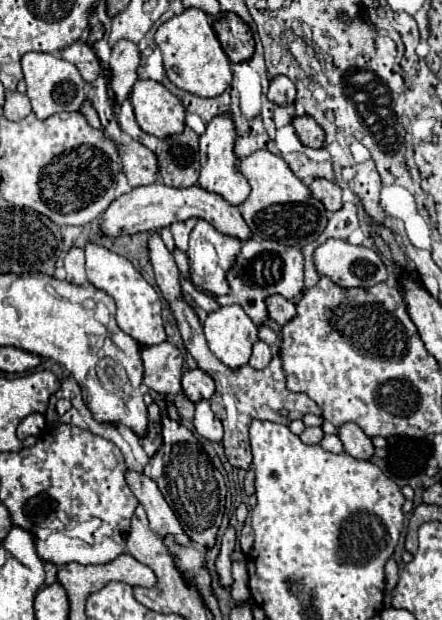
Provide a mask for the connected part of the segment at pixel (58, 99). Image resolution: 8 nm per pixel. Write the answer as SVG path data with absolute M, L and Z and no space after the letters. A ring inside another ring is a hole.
M26 53L22 57L22 71L28 85L26 95L30 97L32 111L38 119L46 119L60 111L80 111L82 103L86 101L84 79L80 77L78 69L62 57L54 57L52 53Z

